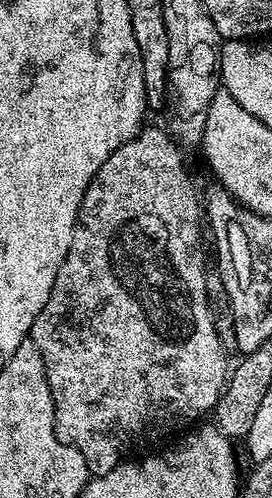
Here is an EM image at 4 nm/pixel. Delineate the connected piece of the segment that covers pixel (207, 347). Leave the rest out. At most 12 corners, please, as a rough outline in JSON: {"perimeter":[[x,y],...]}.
{"perimeter":[[167,129],[94,176],[34,320],[89,475],[230,373]]}

